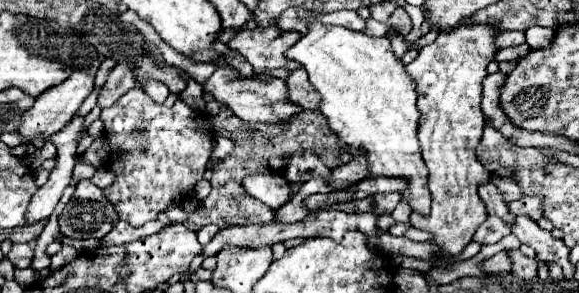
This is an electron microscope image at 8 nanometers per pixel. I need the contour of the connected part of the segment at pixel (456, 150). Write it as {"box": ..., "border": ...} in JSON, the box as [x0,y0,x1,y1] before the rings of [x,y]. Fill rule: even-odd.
{"box":[407,23,499,255],"border":[[[465,23],[457,31],[439,35],[433,45],[421,47],[417,59],[407,65],[409,75],[417,83],[419,111],[423,115],[419,143],[429,169],[429,189],[433,197],[429,217],[411,213],[411,225],[433,233],[433,243],[449,255],[459,255],[473,239],[477,227],[487,219],[477,187],[489,181],[491,173],[477,161],[475,147],[485,127],[481,91],[483,79],[487,77],[487,65],[499,51],[495,45],[497,35],[499,29],[495,29],[495,25]]]}

